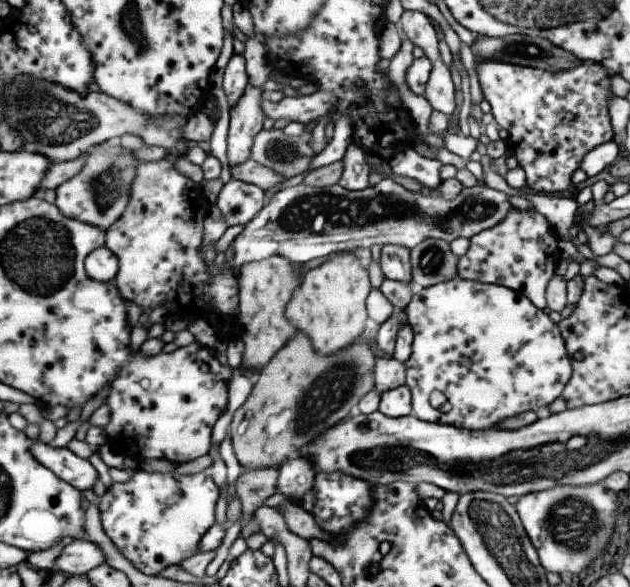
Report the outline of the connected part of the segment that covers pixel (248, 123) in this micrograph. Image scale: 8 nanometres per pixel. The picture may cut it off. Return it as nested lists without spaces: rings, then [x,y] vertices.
[[[249,85],[231,111],[231,123],[228,137],[229,167],[242,165],[254,159],[256,135],[262,131],[267,108],[266,94],[260,87]]]

